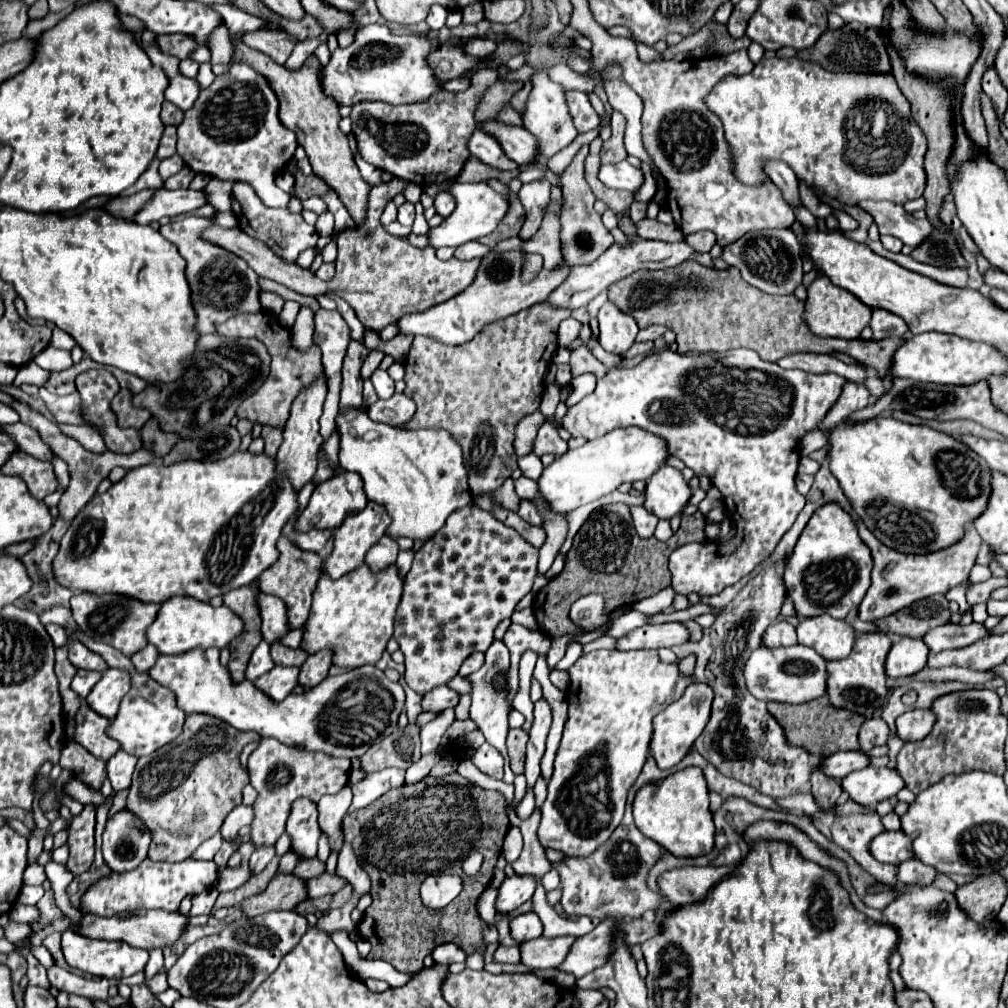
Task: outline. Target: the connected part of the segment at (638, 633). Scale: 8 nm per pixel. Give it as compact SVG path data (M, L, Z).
M665 622L665 624L649 624L637 628L619 638L617 650L657 650L657 648L673 648L689 642L691 632L683 622Z

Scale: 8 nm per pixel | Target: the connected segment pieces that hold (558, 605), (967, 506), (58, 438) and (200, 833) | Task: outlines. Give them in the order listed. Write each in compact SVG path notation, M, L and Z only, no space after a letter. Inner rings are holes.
M609 504L591 514L587 524L577 532L571 550L567 552L565 568L559 576L555 576L543 590L537 592L533 602L533 612L537 618L537 624L541 624L541 630L549 638L575 638L583 634L585 630L571 622L569 608L575 600L587 594L601 594L605 598L605 610L613 612L617 608L633 606L635 602L657 594L661 588L671 584L671 572L667 568L669 554L679 546L687 542L705 542L703 534L703 514L697 510L691 516L681 518L683 526L679 532L673 534L671 540L659 542L657 538L639 538L635 534L629 506L625 504ZM691 522L691 524L685 524ZM683 532L683 534L681 534ZM589 554L589 566L583 562L581 556Z
M871 418L865 422L847 422L831 428L829 440L829 468L839 480L853 510L865 526L885 546L907 552L927 554L951 546L963 536L965 526L973 522L987 506L989 494L989 466L973 450L967 450L949 434L937 432L929 426L915 426L895 418Z
M13 402L11 404L17 412L19 412L19 416L21 416L21 422L23 424L27 424L27 426L33 426L39 434L41 434L41 440L47 444L47 446L51 446L51 450L61 458L61 460L65 460L67 462L67 466L69 466L69 476L71 476L71 480L69 480L69 486L67 486L67 490L65 490L65 494L61 496L61 502L59 502L59 518L63 518L63 520L67 520L67 522L71 522L75 516L77 516L77 512L91 500L91 496L95 494L95 490L97 490L97 486L99 486L99 482L103 480L103 478L107 478L107 474L115 468L115 466L123 466L123 468L137 468L137 466L143 466L143 464L151 464L151 462L155 462L155 454L151 452L151 450L147 450L147 448L141 448L141 450L137 450L137 452L133 452L133 454L115 454L115 452L105 452L105 454L91 454L91 452L87 452L75 438L69 438L69 436L65 436L61 430L59 430L59 426L57 424L53 424L51 420L47 420L43 414L39 414L37 410L33 410L29 404L25 404L25 402Z
M191 714L175 742L139 758L127 810L135 812L153 834L151 860L187 860L221 828L225 816L241 804L241 792L249 784L247 772L239 764L239 754L247 744L259 740L257 732L239 732L219 718Z

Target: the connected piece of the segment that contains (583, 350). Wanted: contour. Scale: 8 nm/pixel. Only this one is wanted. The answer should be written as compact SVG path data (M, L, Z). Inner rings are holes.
M581 344L581 346L575 348L575 350L571 350L571 360L569 360L569 364L571 364L573 376L585 374L585 372L593 372L597 378L603 376L603 364L591 354L591 350L589 350L585 344Z

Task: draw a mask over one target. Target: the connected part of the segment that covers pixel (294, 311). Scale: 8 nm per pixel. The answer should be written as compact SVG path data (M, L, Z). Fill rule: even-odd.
M286 301L283 310L278 316L280 324L288 327L288 329L291 329L291 327L294 325L300 307L301 306L294 301Z

